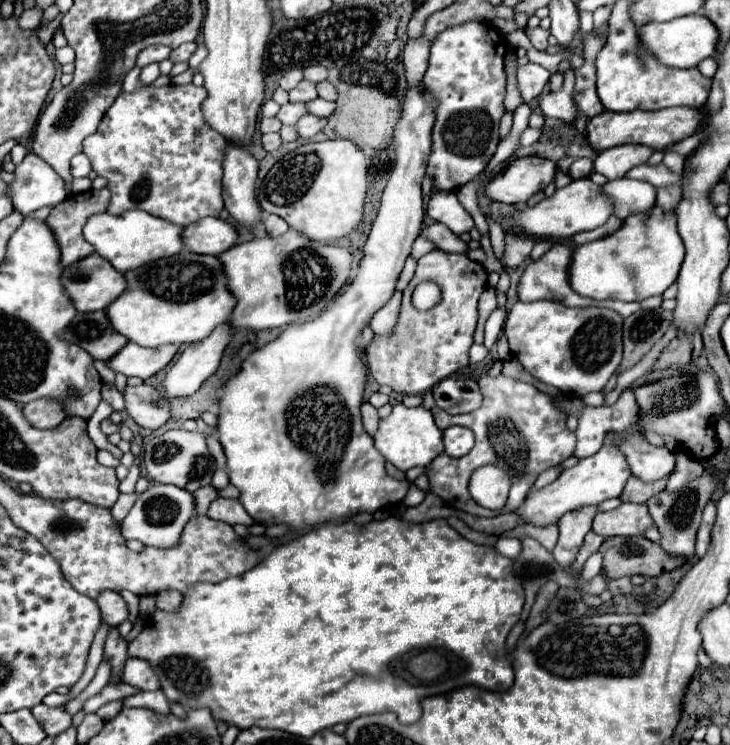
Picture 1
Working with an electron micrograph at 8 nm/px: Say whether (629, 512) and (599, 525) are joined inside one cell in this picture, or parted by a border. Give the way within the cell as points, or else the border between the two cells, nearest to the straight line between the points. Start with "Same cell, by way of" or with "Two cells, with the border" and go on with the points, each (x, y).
Same cell, by way of (612, 518)

